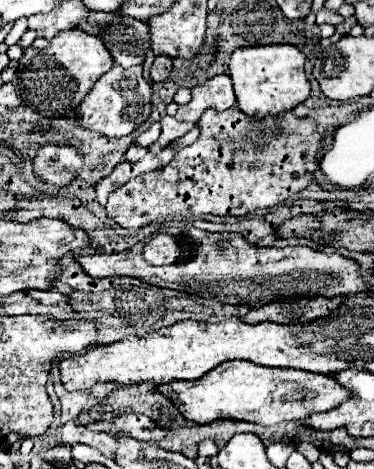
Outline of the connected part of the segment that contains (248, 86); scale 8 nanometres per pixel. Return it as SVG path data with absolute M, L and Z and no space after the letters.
M290 44L238 48L230 58L230 72L228 72L234 82L238 102L236 106L254 120L294 110L310 96L310 82L304 74L304 62L306 56Z

